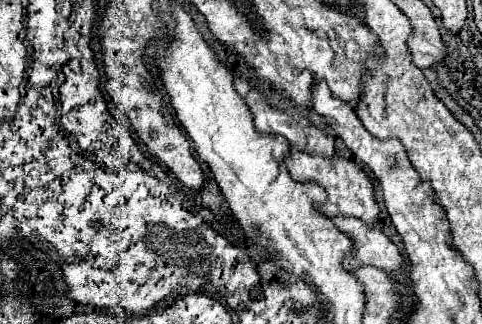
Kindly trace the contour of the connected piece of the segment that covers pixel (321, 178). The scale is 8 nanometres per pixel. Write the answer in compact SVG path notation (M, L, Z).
M292 150L286 164L288 164L288 170L290 170L294 180L298 180L298 182L316 182L328 192L328 202L322 206L322 210L330 218L334 218L338 214L346 214L346 216L360 218L368 226L378 226L380 206L378 206L378 200L376 200L374 184L372 184L370 176L354 160L346 160L346 158L340 158L340 156L334 156L332 160L326 160L322 156L312 156L312 154Z

